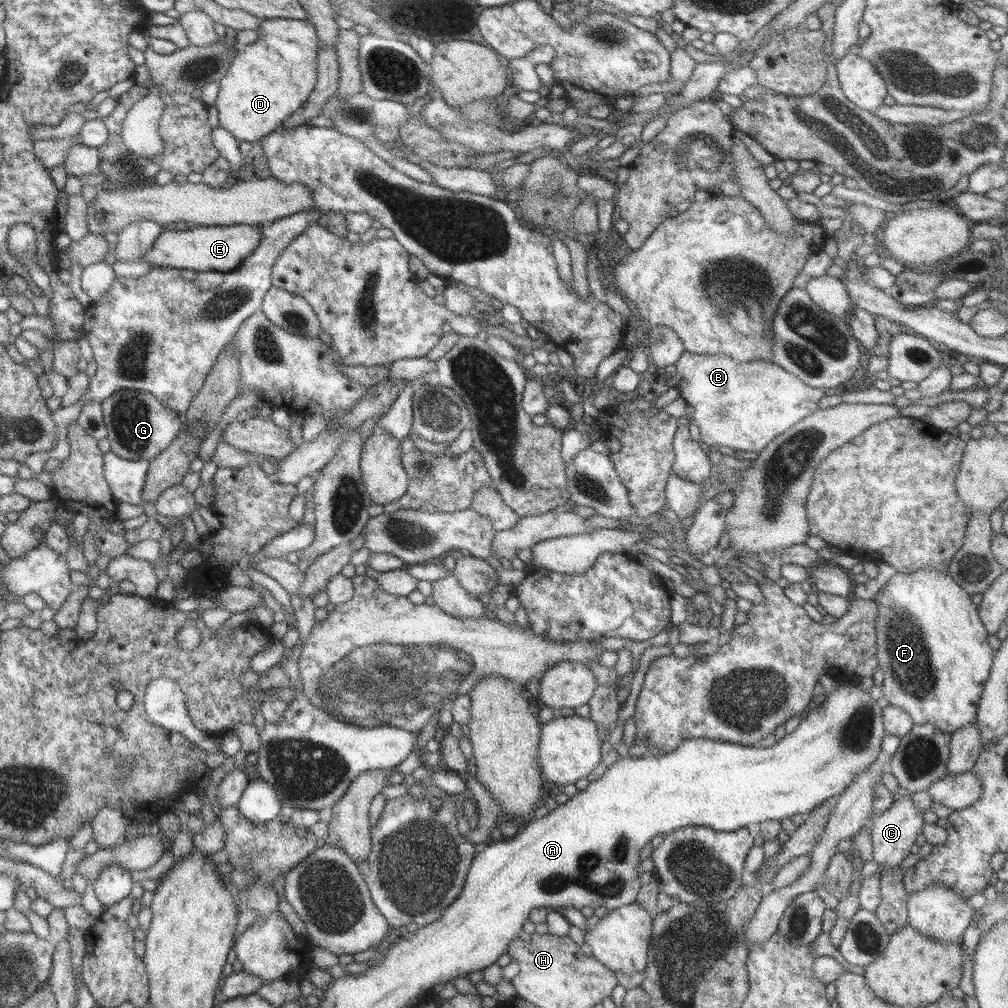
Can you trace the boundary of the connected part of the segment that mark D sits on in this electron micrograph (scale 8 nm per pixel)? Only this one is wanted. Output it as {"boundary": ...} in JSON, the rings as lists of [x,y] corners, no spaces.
{"boundary":[[[273,18],[259,21],[257,40],[237,50],[228,70],[218,81],[218,92],[214,100],[218,125],[229,132],[238,142],[259,142],[267,134],[279,128],[280,124],[305,102],[316,82],[316,53],[318,41],[314,27],[307,20]]]}

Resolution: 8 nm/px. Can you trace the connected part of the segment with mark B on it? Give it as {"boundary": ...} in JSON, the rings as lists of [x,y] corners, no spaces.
{"boundary":[[[683,351],[679,355],[679,358],[675,361],[675,370],[676,376],[681,377],[677,385],[679,389],[679,396],[683,398],[688,407],[688,417],[689,421],[697,426],[699,429],[699,440],[698,442],[705,447],[706,449],[713,447],[715,449],[720,448],[722,451],[734,452],[734,451],[743,451],[743,452],[756,452],[758,453],[771,439],[775,438],[779,433],[785,432],[790,426],[793,426],[796,422],[799,422],[805,416],[811,414],[815,409],[817,409],[817,402],[821,396],[825,394],[824,389],[811,388],[806,384],[803,384],[803,381],[795,378],[790,372],[779,368],[779,365],[774,365],[771,362],[762,361],[761,359],[755,359],[751,361],[735,361],[727,355],[703,355],[701,353],[692,353]]]}

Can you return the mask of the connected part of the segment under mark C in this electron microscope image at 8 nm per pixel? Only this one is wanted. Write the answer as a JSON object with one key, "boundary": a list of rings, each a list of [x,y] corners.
{"boundary":[[[909,796],[894,797],[888,808],[871,815],[869,838],[872,848],[871,860],[874,860],[880,871],[887,871],[900,866],[901,861],[909,854],[911,845],[923,826],[922,812],[915,807]]]}

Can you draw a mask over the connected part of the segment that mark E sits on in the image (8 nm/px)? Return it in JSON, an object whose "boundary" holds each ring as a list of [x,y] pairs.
{"boundary":[[[233,224],[227,226],[194,225],[186,230],[164,229],[157,235],[153,245],[143,253],[141,261],[155,267],[169,267],[195,272],[228,272],[237,268],[243,259],[251,254],[260,240],[260,228],[263,225],[247,226],[245,224]]]}

